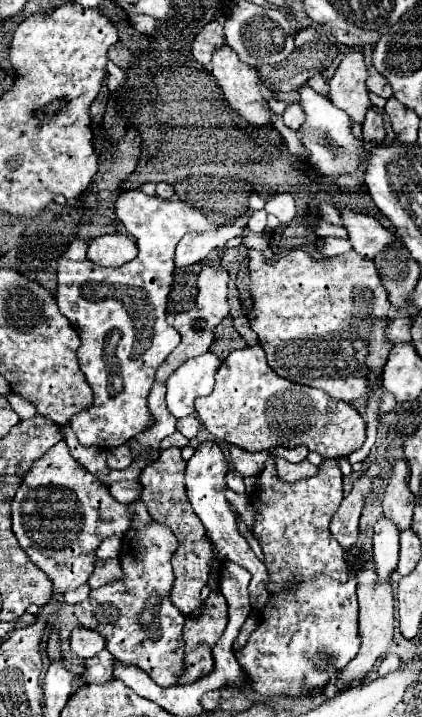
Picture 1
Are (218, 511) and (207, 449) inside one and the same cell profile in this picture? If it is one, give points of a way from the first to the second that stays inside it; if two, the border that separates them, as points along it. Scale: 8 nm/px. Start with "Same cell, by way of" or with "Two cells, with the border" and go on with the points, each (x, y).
Same cell, by way of (216, 506), (204, 472)

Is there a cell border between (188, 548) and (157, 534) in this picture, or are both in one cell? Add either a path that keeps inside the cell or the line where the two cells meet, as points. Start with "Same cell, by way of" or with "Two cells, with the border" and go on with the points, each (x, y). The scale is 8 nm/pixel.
Two cells, with the border (148, 509), (155, 521), (170, 527), (171, 531), (177, 536), (178, 549), (173, 553), (171, 559), (174, 572)

